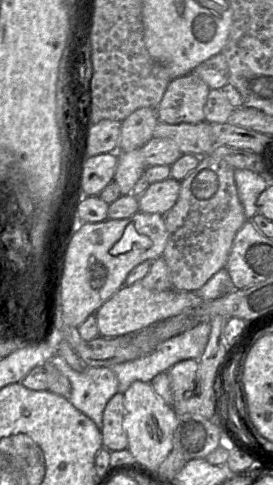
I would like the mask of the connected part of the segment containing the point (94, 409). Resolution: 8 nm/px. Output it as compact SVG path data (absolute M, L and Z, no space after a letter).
M54 355L50 363L71 383L69 402L101 430L106 404L118 392L115 373L107 367L85 367L78 372L60 355Z

